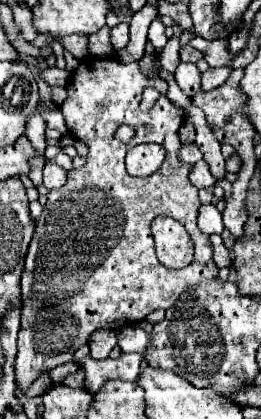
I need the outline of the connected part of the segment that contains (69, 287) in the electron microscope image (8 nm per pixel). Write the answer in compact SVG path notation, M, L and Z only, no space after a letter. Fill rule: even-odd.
M86 57L80 61L68 83L68 99L60 105L60 111L66 119L68 131L88 145L86 165L68 173L68 181L60 189L48 193L48 201L42 209L40 219L36 221L36 231L26 253L26 263L22 271L22 327L18 335L18 355L16 355L16 387L26 391L46 369L64 365L72 361L72 355L78 347L88 343L90 335L98 329L120 329L126 323L138 323L148 313L156 309L168 309L178 299L178 295L200 281L212 279L218 273L218 267L212 261L212 247L208 235L200 233L196 227L198 215L198 189L190 183L188 173L192 165L178 161L178 129L184 123L184 111L170 103L166 97L166 81L158 75L142 73L140 65L120 63L116 59L104 57ZM146 87L156 87L160 99L156 105L142 113L138 103ZM128 123L136 129L136 135L130 143L120 143L114 139L118 125ZM138 143L158 143L166 149L166 161L160 169L148 177L136 179L126 173L124 155L132 145ZM166 215L180 221L192 237L194 259L184 269L166 269L154 253L154 239L150 233L150 223L154 217Z

